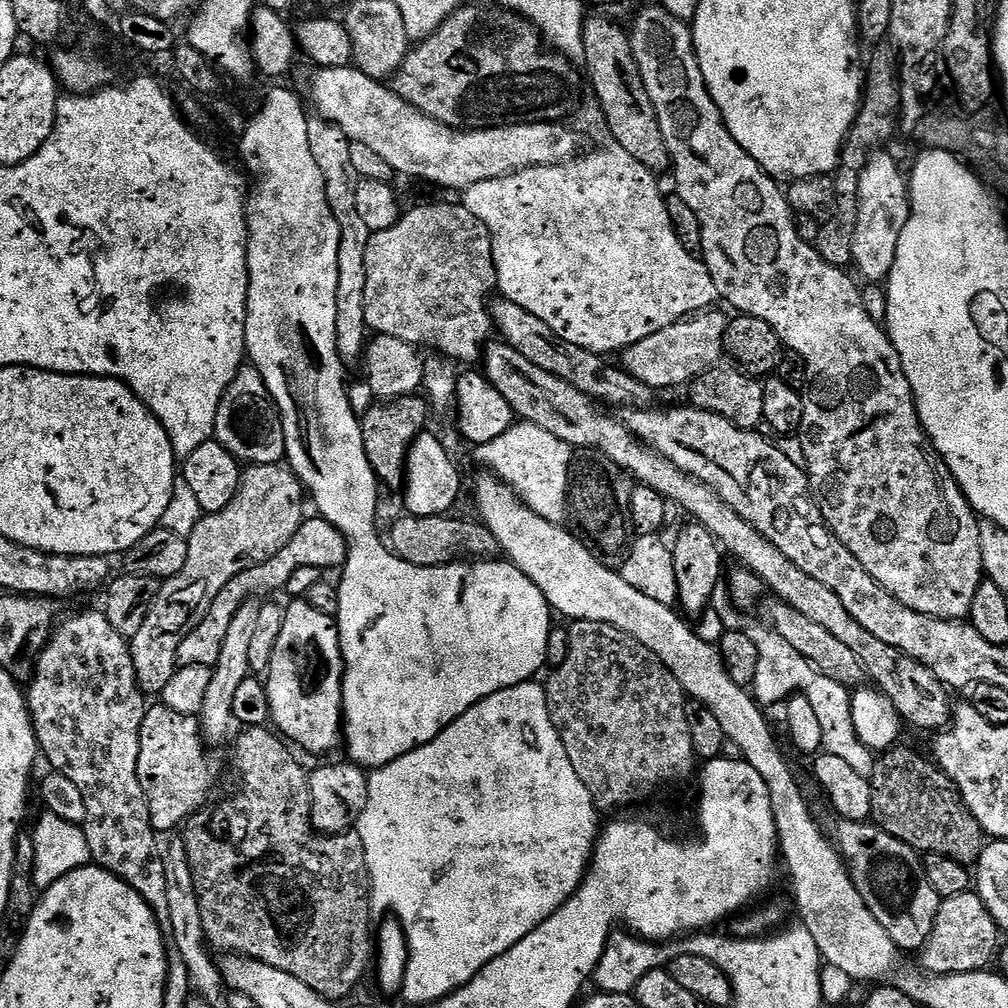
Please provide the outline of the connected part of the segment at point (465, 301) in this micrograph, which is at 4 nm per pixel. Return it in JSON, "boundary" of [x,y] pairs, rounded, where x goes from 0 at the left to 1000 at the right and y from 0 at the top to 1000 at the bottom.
{"boundary":[[[459,201],[417,202],[414,206],[407,207],[406,210],[404,207],[398,213],[397,219],[391,224],[387,224],[387,228],[368,231],[363,240],[363,319],[370,330],[386,333],[387,335],[399,335],[399,339],[414,343],[430,341],[433,344],[430,346],[436,347],[443,356],[455,359],[457,362],[459,362],[458,360],[464,361],[460,363],[471,362],[468,360],[471,357],[473,360],[479,354],[482,342],[490,333],[486,299],[492,289],[492,265],[488,255],[488,233],[486,228],[482,228],[482,224],[478,219],[470,216],[470,212],[466,212],[466,208],[460,206]]]}

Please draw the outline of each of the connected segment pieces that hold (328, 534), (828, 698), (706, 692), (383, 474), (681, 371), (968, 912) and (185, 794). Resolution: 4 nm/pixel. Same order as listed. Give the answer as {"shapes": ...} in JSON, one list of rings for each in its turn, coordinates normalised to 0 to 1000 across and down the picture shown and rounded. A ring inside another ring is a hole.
{"shapes":[[[[313,510],[311,513],[311,516],[310,513],[303,514],[298,519],[296,530],[292,530],[292,534],[288,534],[288,538],[284,538],[284,542],[280,542],[280,546],[276,546],[276,550],[272,550],[272,554],[264,554],[264,558],[260,558],[248,565],[240,565],[240,569],[228,573],[228,577],[224,577],[224,581],[220,581],[216,593],[212,593],[212,597],[208,597],[208,605],[204,605],[204,613],[200,613],[200,617],[196,617],[196,621],[192,621],[192,625],[188,625],[188,629],[185,629],[185,633],[181,633],[181,641],[177,641],[175,646],[175,658],[178,662],[213,663],[216,649],[220,649],[220,636],[224,634],[224,625],[231,616],[232,609],[236,609],[236,601],[240,601],[245,595],[251,593],[269,592],[266,591],[269,587],[277,588],[284,581],[284,577],[288,577],[288,569],[292,569],[292,565],[300,565],[300,562],[312,562],[318,565],[340,564],[345,553],[343,534],[330,520],[323,518],[320,512]]],[[[774,635],[774,683],[778,688],[793,688],[799,690],[804,696],[804,701],[808,703],[808,709],[812,711],[812,716],[815,719],[815,742],[816,745],[827,748],[851,764],[851,768],[864,771],[870,751],[847,728],[847,712],[843,712],[843,696],[845,695],[842,684],[835,682],[831,677],[819,673],[819,669],[812,669],[810,663],[784,637]]],[[[479,471],[472,476],[472,504],[476,507],[475,515],[490,530],[490,534],[494,534],[497,549],[511,563],[518,565],[518,569],[522,569],[522,573],[526,573],[526,577],[530,577],[534,585],[538,585],[549,608],[556,610],[557,607],[558,610],[563,611],[564,616],[584,615],[604,619],[625,629],[625,633],[641,641],[641,645],[645,645],[645,649],[654,653],[661,661],[661,665],[665,665],[665,669],[673,673],[680,688],[686,693],[688,690],[695,703],[708,708],[708,712],[716,720],[718,733],[731,737],[736,743],[739,756],[748,760],[748,764],[752,764],[752,769],[760,776],[764,788],[764,800],[768,804],[772,845],[777,856],[778,853],[782,856],[782,865],[786,868],[786,889],[790,892],[791,903],[794,904],[792,913],[800,923],[804,923],[813,943],[814,953],[818,957],[830,959],[837,965],[843,966],[843,970],[848,974],[876,973],[878,971],[876,968],[889,956],[889,947],[891,947],[889,936],[885,934],[883,927],[879,927],[879,923],[875,923],[875,919],[871,919],[871,911],[867,911],[867,907],[859,903],[855,895],[855,887],[851,887],[836,849],[823,832],[822,826],[818,822],[817,825],[813,822],[813,817],[810,814],[810,810],[806,807],[806,802],[802,799],[802,794],[798,791],[798,786],[794,783],[794,778],[790,775],[790,770],[786,767],[786,762],[782,759],[782,754],[778,751],[778,746],[774,743],[774,738],[770,735],[770,730],[766,727],[757,704],[746,695],[745,686],[742,683],[732,681],[732,677],[724,673],[714,652],[713,642],[697,635],[690,628],[689,622],[686,618],[683,620],[684,616],[670,602],[649,597],[649,593],[637,589],[637,585],[629,585],[629,581],[621,577],[618,569],[612,564],[610,567],[607,564],[610,563],[604,562],[595,553],[590,552],[563,523],[548,520],[542,514],[530,510],[530,506],[518,500],[512,493],[512,489],[504,481],[499,480],[493,472]]],[[[417,391],[400,393],[399,396],[388,399],[373,399],[370,402],[365,410],[360,410],[357,418],[363,454],[367,454],[367,462],[373,475],[382,485],[400,485],[401,459],[405,456],[405,447],[411,435],[415,435],[417,430],[426,424],[427,402]]],[[[710,309],[691,310],[661,323],[661,327],[653,327],[653,331],[645,331],[645,335],[637,335],[637,339],[629,339],[629,343],[614,350],[614,360],[619,368],[633,375],[633,379],[641,379],[641,383],[652,387],[678,386],[700,371],[700,367],[711,364],[715,360],[714,353],[719,352],[718,333],[724,317]]],[[[967,883],[950,887],[941,893],[934,892],[931,911],[920,937],[912,945],[912,959],[926,968],[947,964],[974,964],[988,948],[994,926],[988,912],[978,903],[974,891]]],[[[162,700],[144,705],[135,763],[149,804],[151,822],[156,827],[178,822],[205,799],[202,797],[210,781],[218,774],[218,758],[205,745],[209,746],[200,737],[198,715],[194,710],[177,708]]]]}

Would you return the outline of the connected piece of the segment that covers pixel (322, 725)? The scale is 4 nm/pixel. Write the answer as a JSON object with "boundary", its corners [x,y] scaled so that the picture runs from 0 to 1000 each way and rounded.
{"boundary":[[[294,593],[289,598],[290,600],[287,598],[283,602],[280,629],[276,629],[276,638],[272,640],[272,653],[268,653],[264,668],[266,708],[273,725],[283,735],[289,736],[295,743],[303,742],[304,745],[317,750],[339,734],[341,650],[337,644],[337,625],[330,612],[319,609],[319,605],[312,605],[312,601],[308,601],[305,594]]]}

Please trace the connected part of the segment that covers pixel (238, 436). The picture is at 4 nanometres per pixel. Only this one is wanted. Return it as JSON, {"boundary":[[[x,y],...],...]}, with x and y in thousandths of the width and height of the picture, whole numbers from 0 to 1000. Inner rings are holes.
{"boundary":[[[239,363],[232,379],[226,381],[216,403],[214,432],[220,443],[243,461],[277,460],[283,455],[282,424],[278,408],[255,365]]]}

